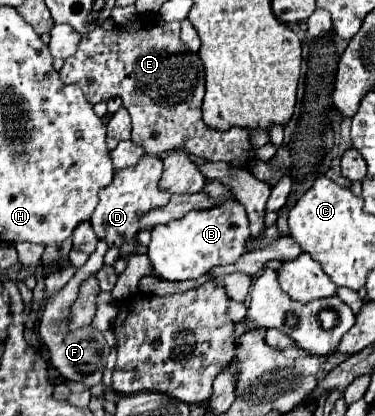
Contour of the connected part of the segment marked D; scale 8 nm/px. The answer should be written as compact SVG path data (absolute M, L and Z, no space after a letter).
M143 156L139 164L131 168L117 170L113 176L113 182L105 186L99 192L99 204L91 216L91 226L99 238L103 238L109 246L119 246L123 238L131 240L139 232L139 216L163 206L169 202L169 194L163 194L159 190L159 178L161 178L161 160L153 156Z

